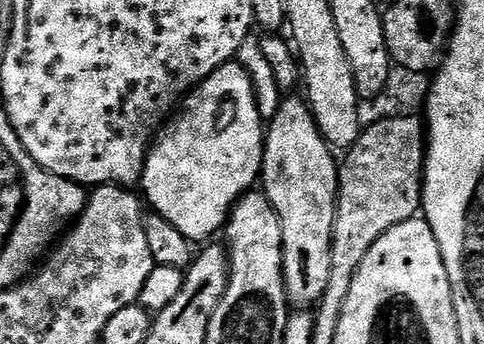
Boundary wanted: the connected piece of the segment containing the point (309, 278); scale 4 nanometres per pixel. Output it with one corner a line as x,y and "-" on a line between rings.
285,96
280,101
278,111
271,114
267,122
262,192
274,207
282,227
282,271
288,300
296,307
312,307
326,291
326,283
330,283
330,247
334,231
336,196
340,190
340,170
337,154
316,126
314,115
308,110
307,100
303,96
296,96

